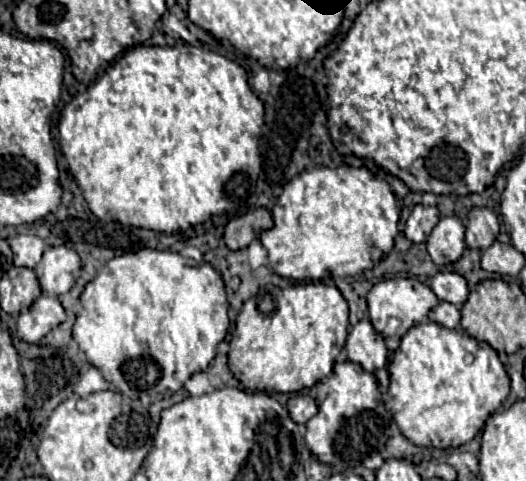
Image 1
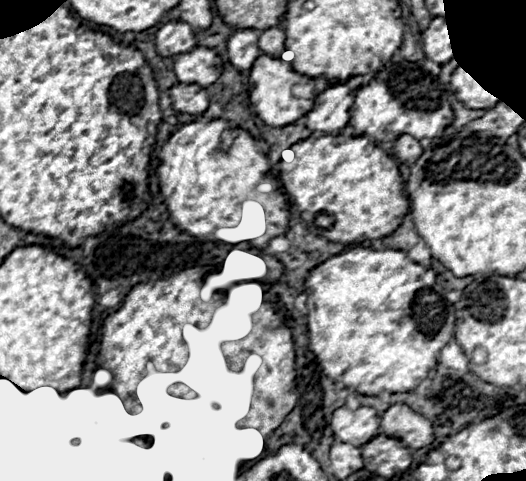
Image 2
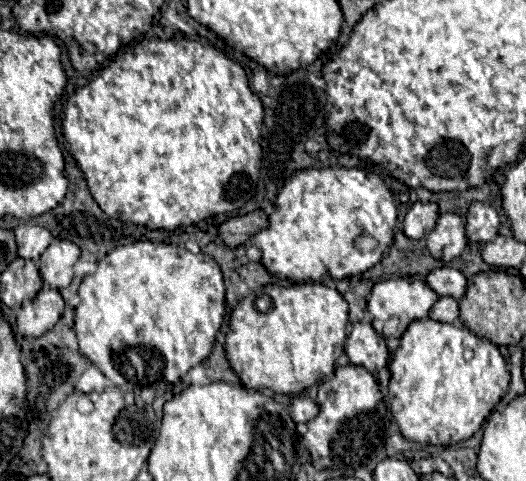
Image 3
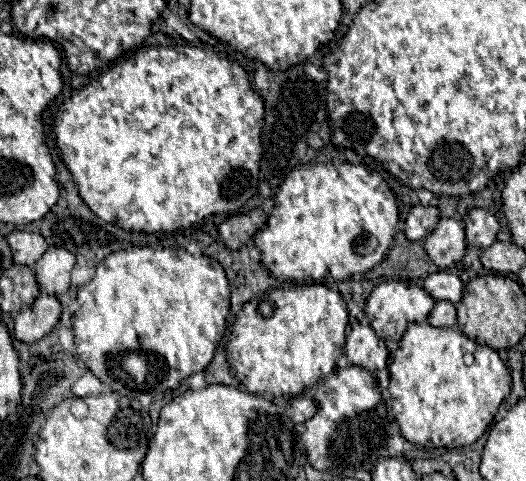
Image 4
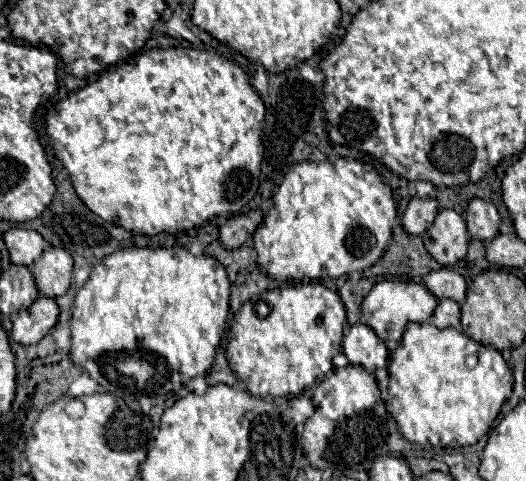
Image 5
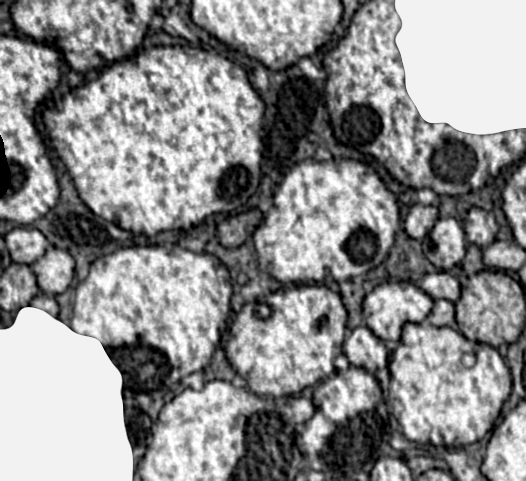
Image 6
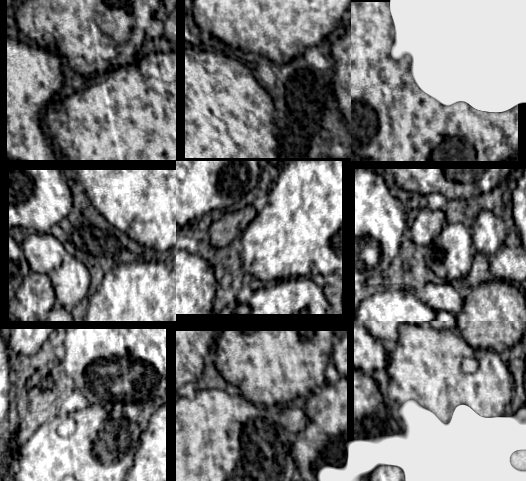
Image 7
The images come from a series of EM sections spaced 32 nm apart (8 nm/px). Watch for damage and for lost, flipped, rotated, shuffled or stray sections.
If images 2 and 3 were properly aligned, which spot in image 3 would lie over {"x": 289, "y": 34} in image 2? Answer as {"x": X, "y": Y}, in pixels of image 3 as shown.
{"x": 448, "y": 327}

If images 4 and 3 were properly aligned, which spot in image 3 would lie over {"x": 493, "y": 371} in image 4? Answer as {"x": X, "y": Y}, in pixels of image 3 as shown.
{"x": 493, "y": 366}

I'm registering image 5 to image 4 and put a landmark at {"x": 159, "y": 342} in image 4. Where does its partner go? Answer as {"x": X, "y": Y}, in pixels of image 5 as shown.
{"x": 159, "y": 345}

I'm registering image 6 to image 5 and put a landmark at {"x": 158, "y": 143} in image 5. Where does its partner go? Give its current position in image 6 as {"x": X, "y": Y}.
{"x": 155, "y": 142}

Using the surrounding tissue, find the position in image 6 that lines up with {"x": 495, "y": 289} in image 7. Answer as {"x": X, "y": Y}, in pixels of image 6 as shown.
{"x": 490, "y": 276}

